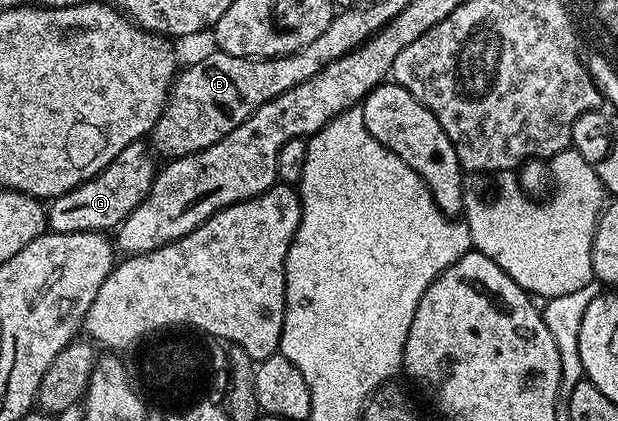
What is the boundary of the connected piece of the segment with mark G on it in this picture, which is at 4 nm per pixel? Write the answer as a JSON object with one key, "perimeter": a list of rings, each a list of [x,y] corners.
{"perimeter":[[[142,140],[131,142],[106,166],[105,170],[99,171],[93,178],[83,182],[81,186],[69,190],[63,195],[56,196],[50,202],[47,209],[48,228],[55,232],[106,232],[110,231],[109,229],[118,228],[129,212],[136,208],[151,191],[152,181],[157,174],[157,165],[155,167],[153,161],[155,161],[154,156],[146,142]]]}

